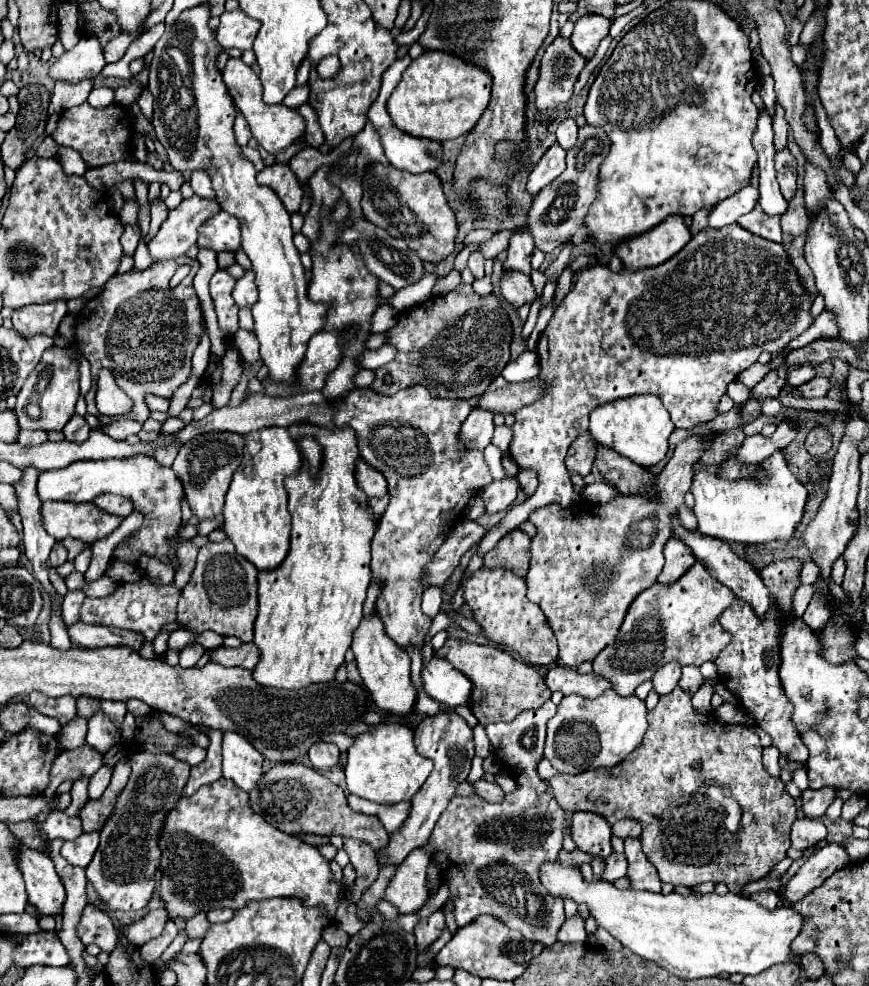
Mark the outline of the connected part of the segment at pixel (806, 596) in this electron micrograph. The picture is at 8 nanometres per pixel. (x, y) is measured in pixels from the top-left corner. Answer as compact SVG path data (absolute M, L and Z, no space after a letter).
M800 585L800 587L798 587L798 591L796 591L796 593L794 593L794 597L792 597L794 613L796 613L798 617L806 611L806 607L808 607L810 599L812 599L812 587L810 587L810 585Z

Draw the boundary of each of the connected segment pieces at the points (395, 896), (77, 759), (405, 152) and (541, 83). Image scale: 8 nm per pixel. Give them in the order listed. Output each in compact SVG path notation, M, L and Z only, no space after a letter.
M424 849L410 851L404 863L396 867L392 881L386 887L384 899L392 903L400 913L416 913L424 907L430 893L426 887L426 867L430 855Z
M82 745L72 751L64 751L56 757L50 773L50 783L44 791L46 797L56 795L56 787L62 781L76 781L80 777L90 777L102 767L102 753L96 751L92 745Z
M404 55L404 57L396 59L396 61L392 63L392 67L388 67L388 71L384 71L384 75L382 75L382 89L380 89L378 99L372 103L372 107L370 107L370 111L368 111L368 119L372 121L374 129L378 131L380 139L382 139L382 145L384 145L384 151L386 151L386 157L388 157L390 165L394 165L396 169L410 171L410 173L426 173L426 171L434 173L434 171L436 171L438 167L442 167L442 163L444 163L444 149L442 149L442 145L440 145L438 141L428 141L428 139L412 137L412 135L400 131L400 129L392 123L392 119L390 119L388 111L386 111L386 101L388 101L390 93L394 91L394 87L398 85L398 81L400 81L404 69L410 65L410 61L412 61L410 55Z
M558 35L544 51L540 61L540 77L534 87L536 109L548 111L552 107L560 107L572 97L572 87L586 67L588 59L584 59L570 43L568 37Z

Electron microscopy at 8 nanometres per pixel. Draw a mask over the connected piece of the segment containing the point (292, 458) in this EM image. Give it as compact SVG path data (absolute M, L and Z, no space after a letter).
M284 427L250 431L244 435L244 439L250 451L250 463L232 477L226 493L222 529L234 543L236 551L254 563L256 569L274 569L286 557L290 543L290 513L286 509L288 497L284 489L284 477L294 475L300 469L302 457L288 429Z

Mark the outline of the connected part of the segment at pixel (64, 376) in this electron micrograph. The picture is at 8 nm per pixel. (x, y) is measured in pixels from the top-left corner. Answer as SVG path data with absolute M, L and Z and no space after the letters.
M48 347L40 359L40 363L34 367L32 375L28 375L24 387L18 393L16 401L16 415L20 429L44 429L44 431L62 431L62 427L68 423L68 419L74 415L74 405L80 395L78 389L78 353L70 347Z

